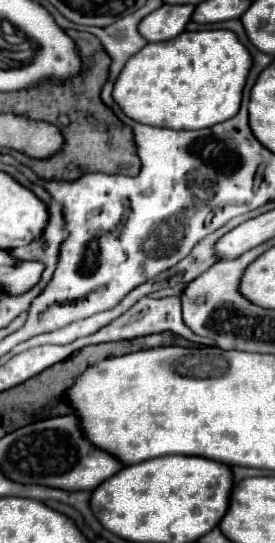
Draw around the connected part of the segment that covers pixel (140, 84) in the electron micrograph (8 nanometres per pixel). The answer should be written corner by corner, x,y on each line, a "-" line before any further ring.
183,31
171,41
147,43
119,75
113,99
127,117
167,129
203,129
239,113
253,57
233,31

